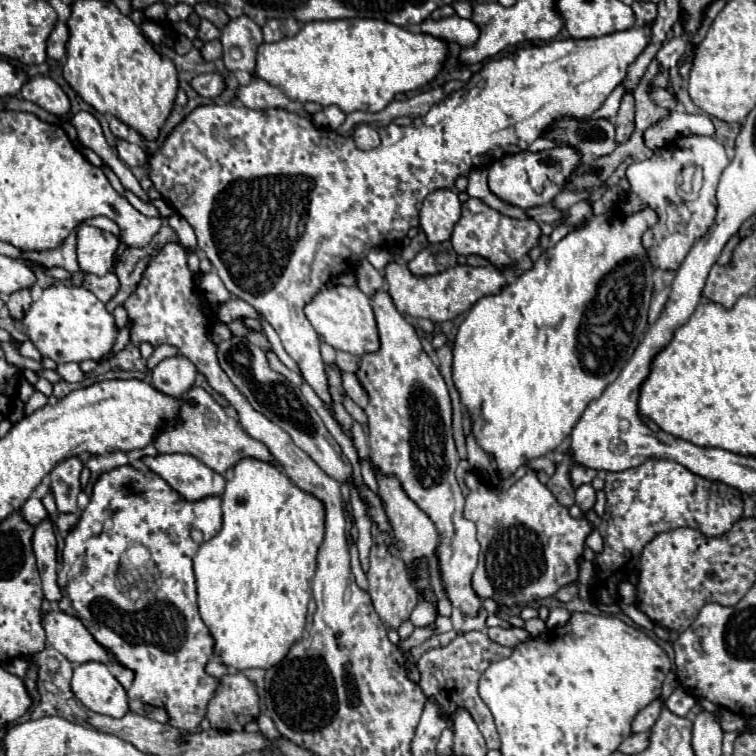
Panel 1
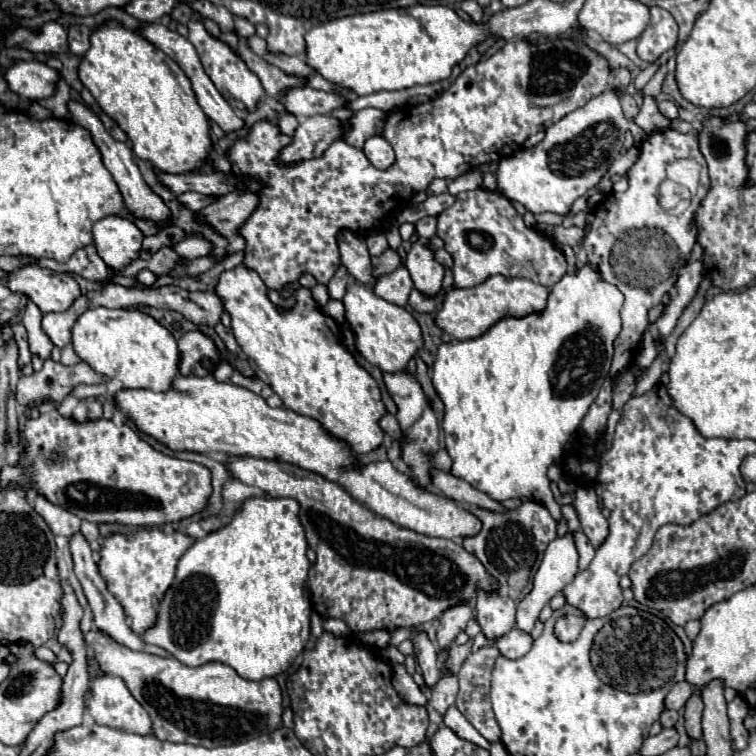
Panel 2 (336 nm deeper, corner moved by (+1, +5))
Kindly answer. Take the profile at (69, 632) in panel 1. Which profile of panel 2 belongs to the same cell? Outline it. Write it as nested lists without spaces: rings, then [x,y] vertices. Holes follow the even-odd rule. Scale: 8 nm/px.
[[[89,631],[85,641],[93,647],[101,669],[109,675],[121,677],[131,695],[145,707],[153,721],[153,733],[161,741],[225,747],[283,727],[283,695],[273,677],[249,681],[223,663],[187,667],[173,657],[131,651],[95,631]]]

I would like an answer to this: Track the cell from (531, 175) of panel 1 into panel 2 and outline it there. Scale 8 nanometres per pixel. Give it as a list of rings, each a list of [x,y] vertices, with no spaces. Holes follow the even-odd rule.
[[[607,89],[599,97],[593,97],[585,107],[581,107],[581,109],[565,115],[561,121],[553,123],[545,131],[545,139],[541,143],[537,143],[535,147],[521,149],[521,151],[501,159],[499,169],[497,169],[497,191],[501,195],[521,203],[527,211],[531,211],[535,215],[549,211],[549,213],[557,213],[557,215],[565,217],[571,211],[571,205],[575,203],[575,199],[593,191],[599,185],[601,177],[607,173],[607,169],[615,161],[615,155],[619,155],[627,131],[630,131],[635,141],[639,143],[647,137],[643,129],[633,120],[625,119],[625,115],[621,111],[621,103],[619,103],[619,93],[613,89]]]

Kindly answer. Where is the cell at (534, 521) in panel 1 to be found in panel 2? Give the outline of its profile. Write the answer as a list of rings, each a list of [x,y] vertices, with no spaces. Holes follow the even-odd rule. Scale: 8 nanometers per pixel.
[[[523,501],[519,509],[505,513],[493,513],[479,507],[471,507],[469,511],[481,519],[483,529],[475,537],[463,539],[463,547],[473,553],[501,585],[493,593],[479,591],[477,595],[477,621],[483,629],[483,635],[489,641],[497,641],[515,627],[515,609],[531,591],[531,579],[543,559],[543,553],[557,537],[557,523],[549,511],[535,501]]]

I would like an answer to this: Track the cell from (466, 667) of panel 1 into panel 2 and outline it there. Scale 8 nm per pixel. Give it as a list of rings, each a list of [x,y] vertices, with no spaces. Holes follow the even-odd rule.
[[[485,645],[477,653],[471,653],[465,663],[459,669],[459,695],[457,695],[457,709],[467,717],[467,721],[489,741],[497,743],[501,739],[497,719],[491,709],[491,699],[489,699],[489,683],[491,683],[491,669],[495,659],[499,657],[499,649],[495,645]]]

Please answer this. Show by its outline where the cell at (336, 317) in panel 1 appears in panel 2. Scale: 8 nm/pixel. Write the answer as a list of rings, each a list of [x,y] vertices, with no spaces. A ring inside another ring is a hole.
[[[353,283],[347,287],[343,303],[345,303],[345,319],[351,323],[355,331],[355,343],[359,353],[369,363],[377,365],[383,373],[403,371],[407,363],[423,347],[421,327],[405,307],[393,305],[377,297],[373,291],[369,291],[365,285],[359,285],[359,283]]]

